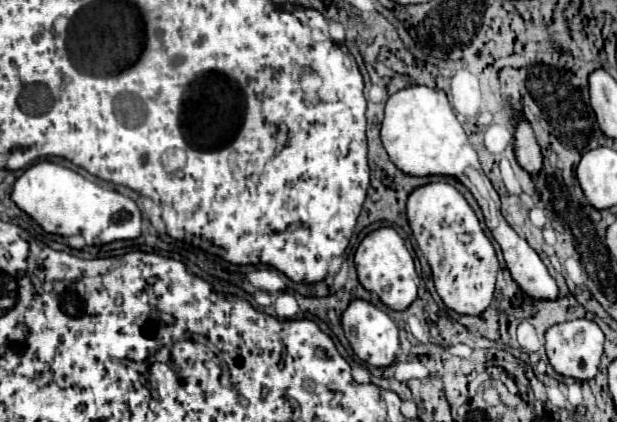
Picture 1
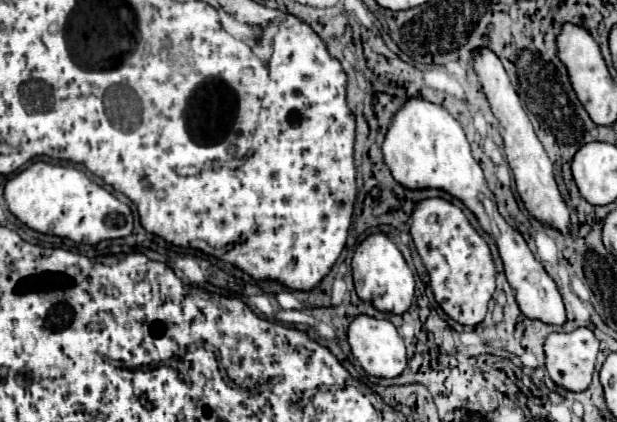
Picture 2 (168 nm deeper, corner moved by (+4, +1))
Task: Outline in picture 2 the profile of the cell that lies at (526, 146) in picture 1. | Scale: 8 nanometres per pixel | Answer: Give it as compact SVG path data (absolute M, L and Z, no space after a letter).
M476 48L472 52L472 66L478 74L478 80L482 84L482 92L494 112L494 116L498 118L500 126L502 126L502 138L504 138L504 150L506 150L506 158L508 164L512 168L514 180L516 180L516 190L520 200L524 202L526 210L544 226L550 226L562 234L570 232L570 210L566 206L566 202L560 196L558 184L554 182L554 166L544 150L544 146L540 144L540 140L536 138L536 132L532 128L532 122L528 118L528 114L522 108L522 102L516 94L516 90L510 84L510 78L500 62L500 58L488 50L488 48Z

